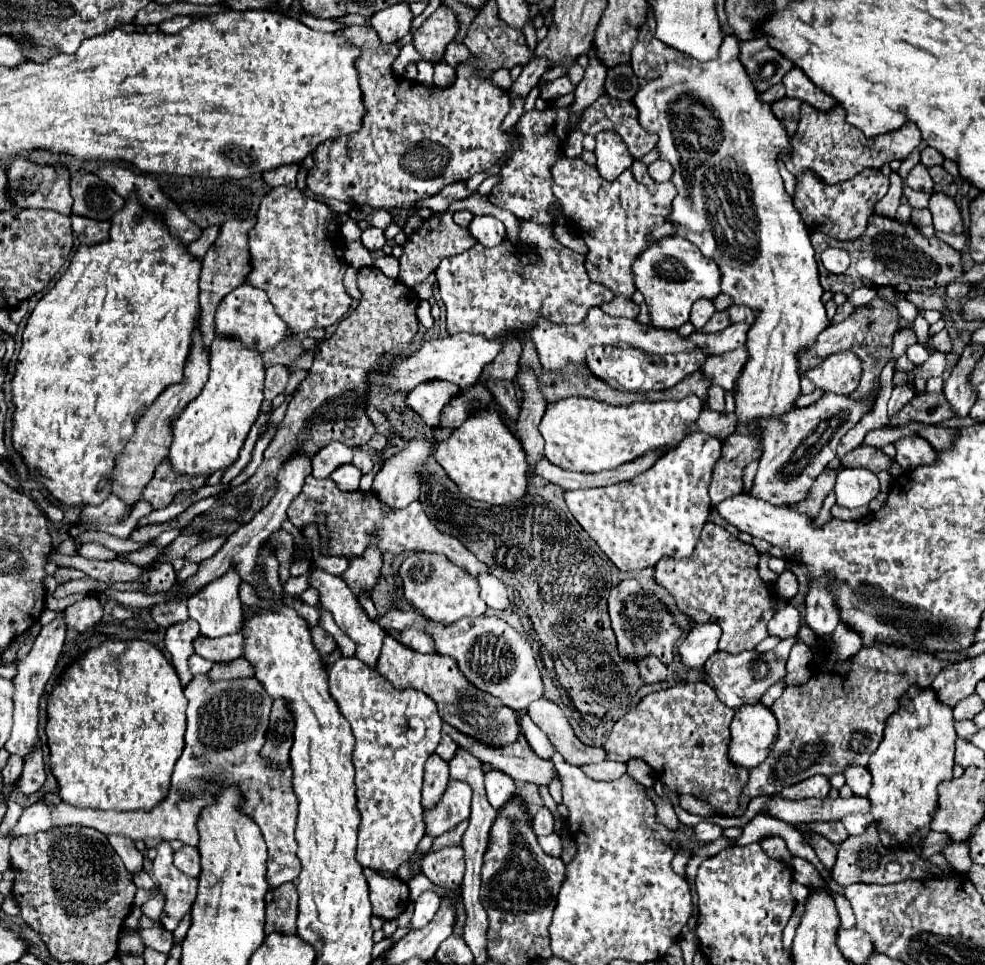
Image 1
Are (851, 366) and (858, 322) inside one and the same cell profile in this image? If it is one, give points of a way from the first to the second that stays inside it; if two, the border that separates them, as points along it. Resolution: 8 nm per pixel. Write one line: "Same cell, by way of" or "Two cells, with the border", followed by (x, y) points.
Two cells, with the border (812, 368), (833, 353), (853, 351), (862, 361), (862, 380), (859, 391), (852, 396)

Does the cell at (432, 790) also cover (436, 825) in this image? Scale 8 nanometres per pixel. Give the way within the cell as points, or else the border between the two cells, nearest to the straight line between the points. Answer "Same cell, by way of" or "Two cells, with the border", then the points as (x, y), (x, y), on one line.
Two cells, with the border (424, 810), (431, 810), (443, 798), (444, 792), (446, 791), (447, 785), (449, 784), (450, 780)

